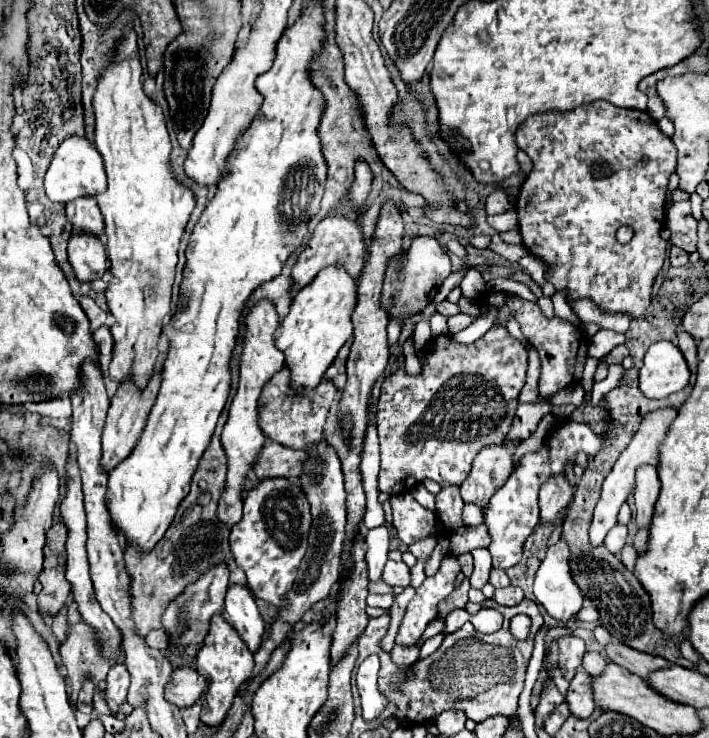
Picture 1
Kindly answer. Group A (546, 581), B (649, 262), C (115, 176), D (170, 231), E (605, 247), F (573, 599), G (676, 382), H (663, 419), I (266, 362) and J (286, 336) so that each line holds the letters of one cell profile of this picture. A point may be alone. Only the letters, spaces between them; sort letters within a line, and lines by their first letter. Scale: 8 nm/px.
A F
B E
C D
G
H
I
J

